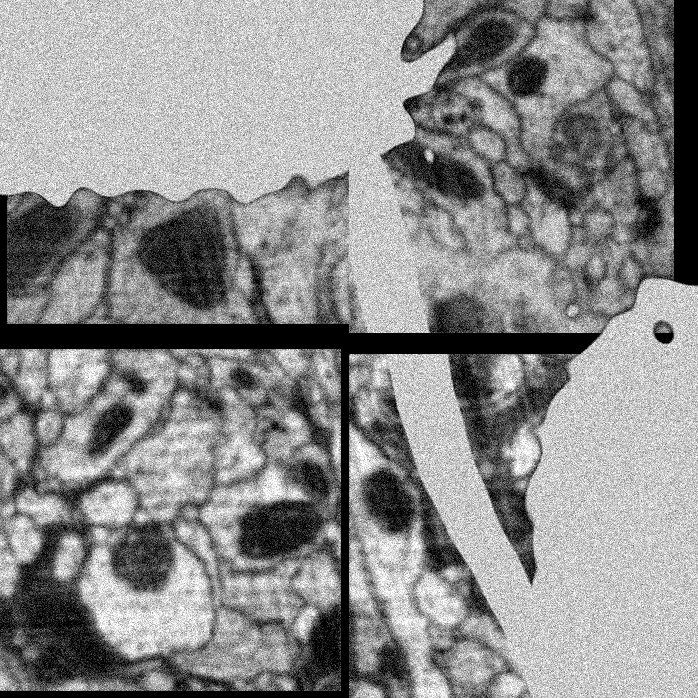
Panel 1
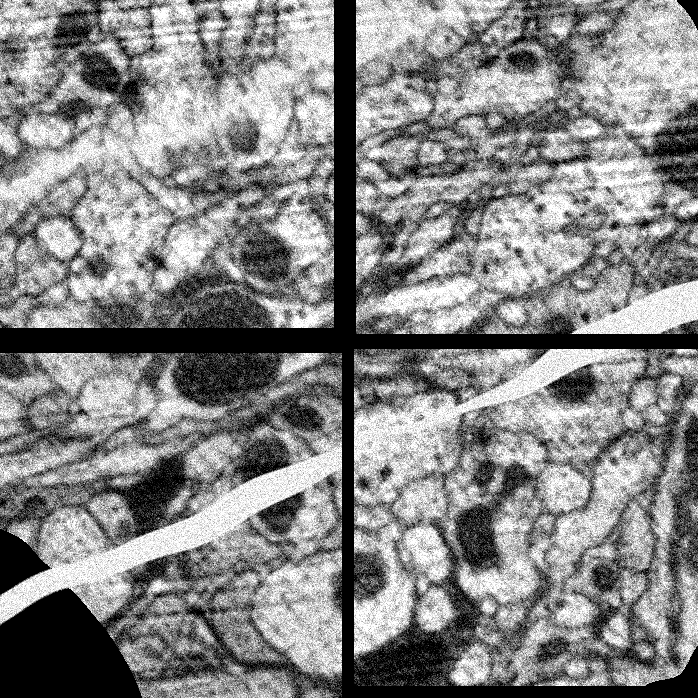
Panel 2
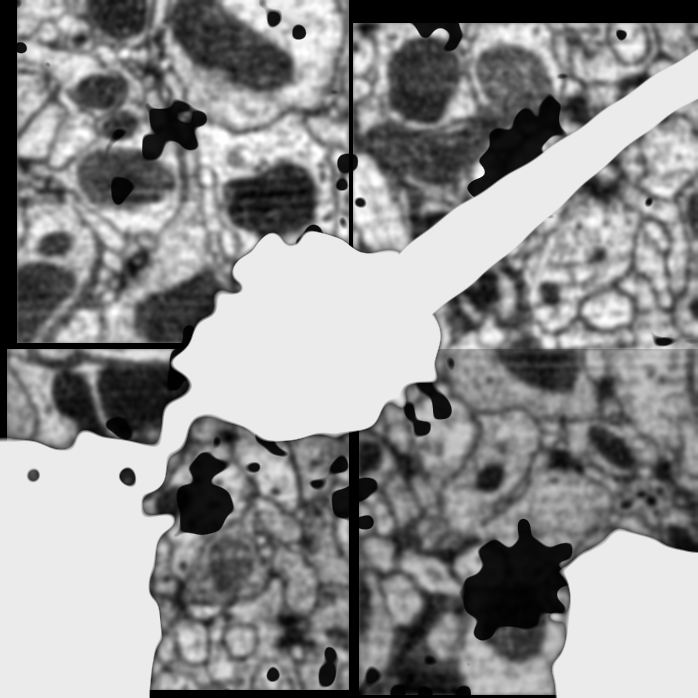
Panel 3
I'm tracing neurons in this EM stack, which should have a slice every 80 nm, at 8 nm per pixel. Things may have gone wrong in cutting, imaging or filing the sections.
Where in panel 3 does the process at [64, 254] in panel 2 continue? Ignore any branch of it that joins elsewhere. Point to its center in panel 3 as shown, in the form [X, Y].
[611, 309]

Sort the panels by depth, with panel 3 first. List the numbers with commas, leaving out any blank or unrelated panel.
3, 1, 2

